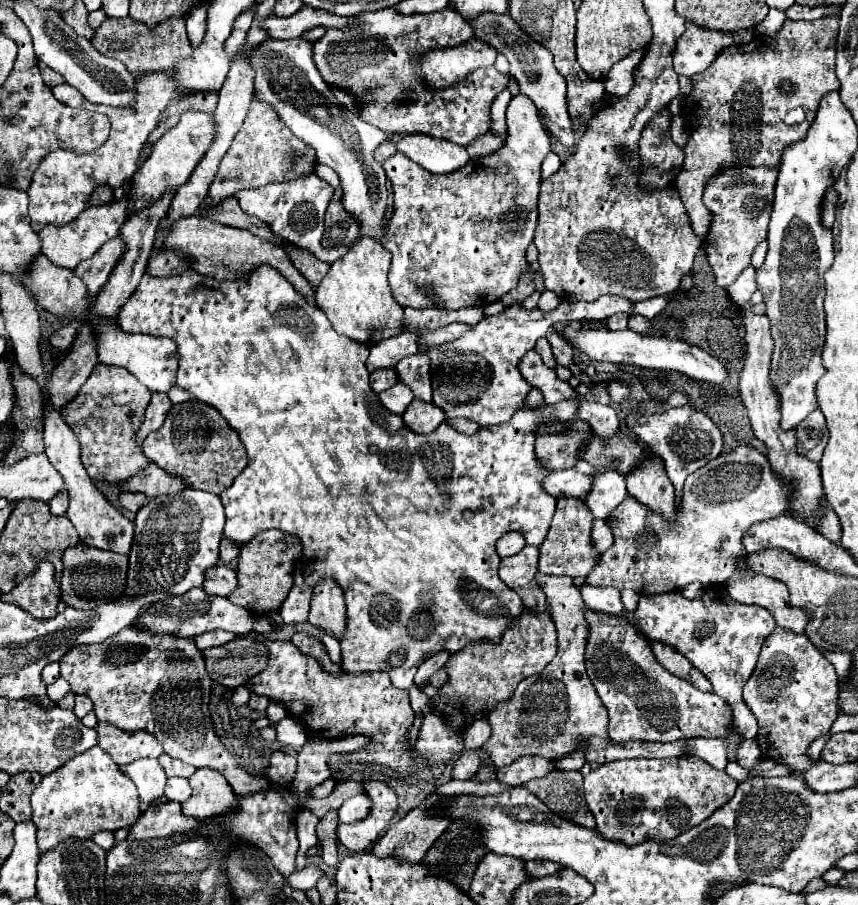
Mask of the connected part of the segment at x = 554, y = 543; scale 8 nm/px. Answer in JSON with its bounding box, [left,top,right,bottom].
[538,498,598,576]

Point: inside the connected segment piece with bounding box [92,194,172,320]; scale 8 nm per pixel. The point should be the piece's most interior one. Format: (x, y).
(139, 231)

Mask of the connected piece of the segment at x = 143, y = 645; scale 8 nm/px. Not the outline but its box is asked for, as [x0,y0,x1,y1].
[60,628,270,796]

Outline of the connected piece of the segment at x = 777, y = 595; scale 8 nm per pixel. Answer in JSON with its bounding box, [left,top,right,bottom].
[724,558,808,632]

